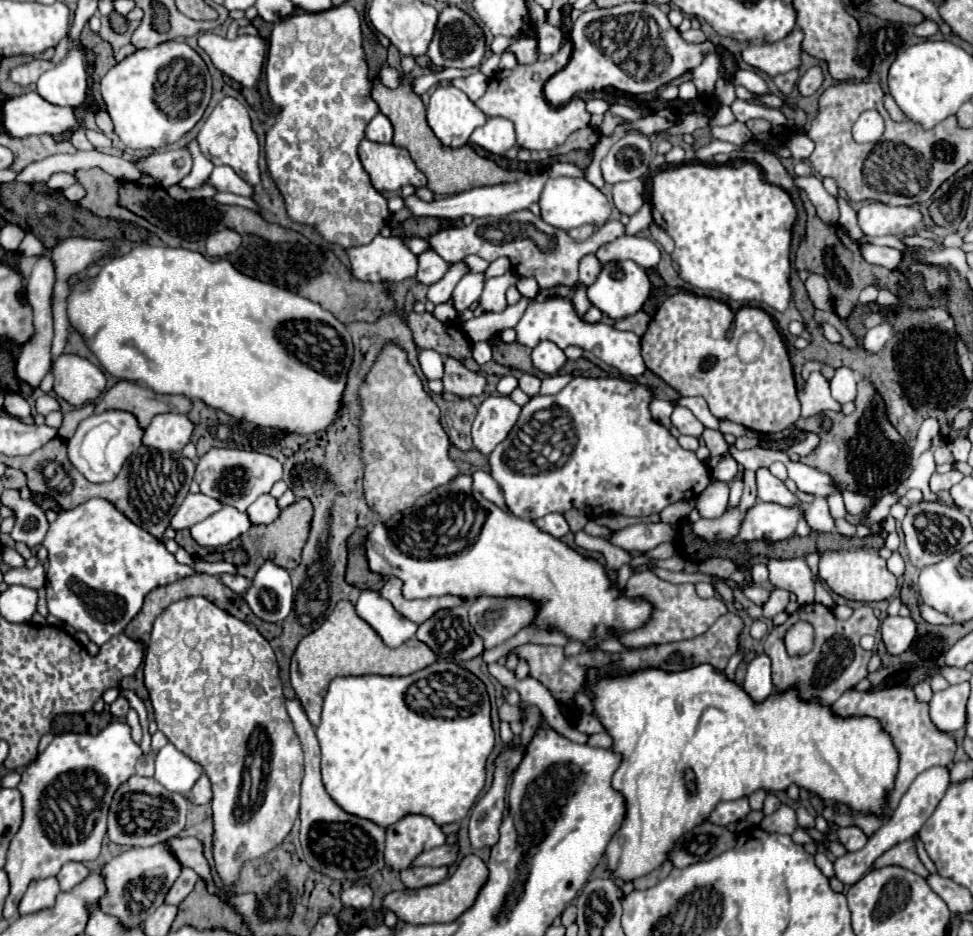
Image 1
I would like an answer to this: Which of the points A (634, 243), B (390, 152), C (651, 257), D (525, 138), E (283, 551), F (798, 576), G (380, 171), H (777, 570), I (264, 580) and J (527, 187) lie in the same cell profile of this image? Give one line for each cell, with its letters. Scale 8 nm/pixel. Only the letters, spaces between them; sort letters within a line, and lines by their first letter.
A C
B G
D
E
F H
I
J

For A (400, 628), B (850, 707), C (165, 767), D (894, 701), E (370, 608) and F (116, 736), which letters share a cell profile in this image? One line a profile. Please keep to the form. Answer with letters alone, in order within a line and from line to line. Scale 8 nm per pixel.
A E
B D
C
F

